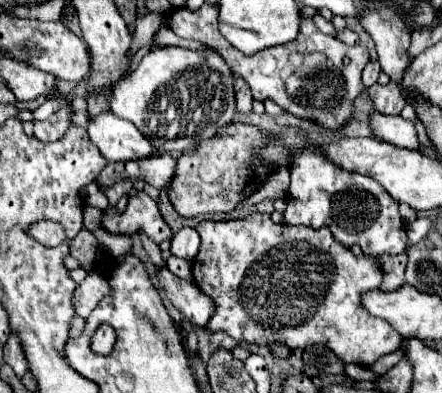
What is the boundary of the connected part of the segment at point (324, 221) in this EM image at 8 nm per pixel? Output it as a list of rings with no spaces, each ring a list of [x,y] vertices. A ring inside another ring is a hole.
[[[320,148],[300,150],[290,164],[290,188],[286,196],[286,224],[302,224],[310,228],[328,226],[344,246],[360,244],[368,256],[400,254],[408,248],[408,236],[398,212],[398,202],[376,180],[338,168]]]

